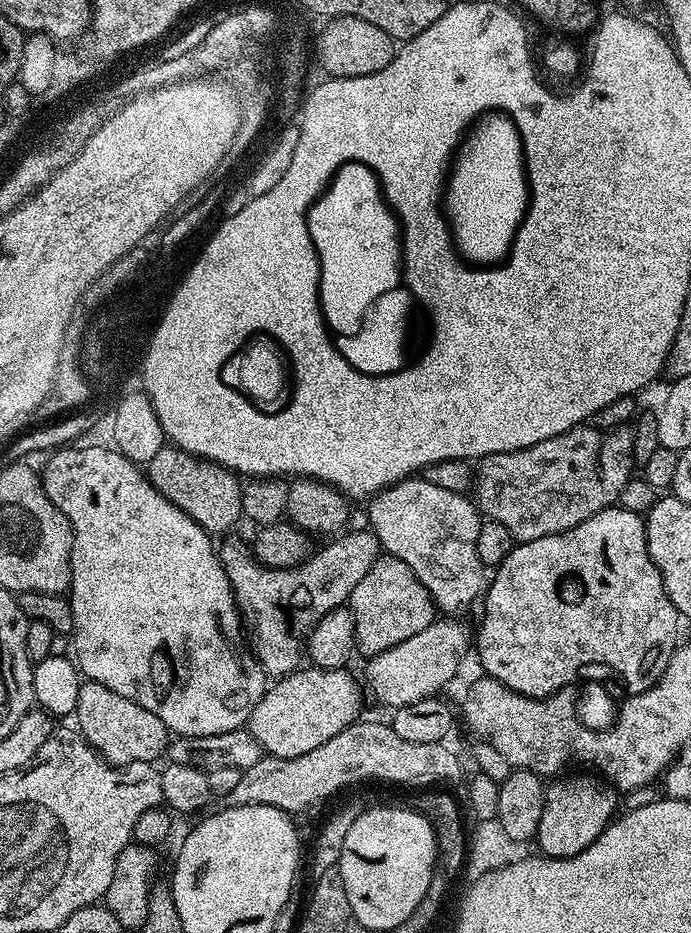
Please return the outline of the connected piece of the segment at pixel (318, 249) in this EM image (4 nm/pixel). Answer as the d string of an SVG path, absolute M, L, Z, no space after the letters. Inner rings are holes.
M350 163L343 164L341 168L337 168L335 176L328 181L327 188L321 191L320 195L315 197L311 208L306 213L306 227L308 230L308 239L311 247L314 249L314 255L320 259L320 309L324 315L324 322L328 325L329 333L335 334L337 337L354 336L358 334L359 328L362 326L363 318L366 310L369 310L370 304L376 298L381 297L388 290L394 290L402 280L402 233L400 231L400 222L396 218L396 213L388 207L387 200L380 186L379 180L375 174L367 168L365 164Z

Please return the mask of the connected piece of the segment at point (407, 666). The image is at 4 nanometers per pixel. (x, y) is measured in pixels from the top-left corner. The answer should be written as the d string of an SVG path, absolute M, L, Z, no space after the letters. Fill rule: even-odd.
M436 618L426 630L390 646L382 654L371 657L364 668L363 683L367 691L388 710L410 706L414 702L431 700L456 676L464 655L470 652L474 644L474 632L460 621L460 618Z

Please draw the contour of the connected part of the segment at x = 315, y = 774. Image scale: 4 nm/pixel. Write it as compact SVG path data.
M387 723L351 724L346 730L334 734L330 742L322 742L322 746L310 750L310 754L302 754L298 758L278 758L277 756L261 755L254 766L241 772L238 786L230 790L226 797L227 803L233 808L238 806L274 806L289 814L304 812L315 804L323 802L327 796L356 784L359 780L389 780L392 784L420 784L416 786L440 786L443 780L456 780L460 776L460 760L447 748L447 743L431 744L430 742L406 742L406 738L398 738Z

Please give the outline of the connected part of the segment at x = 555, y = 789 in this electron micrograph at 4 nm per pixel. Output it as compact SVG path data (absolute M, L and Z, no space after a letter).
M574 776L553 781L544 794L544 804L536 844L550 857L572 857L590 846L615 815L617 795L597 777Z

